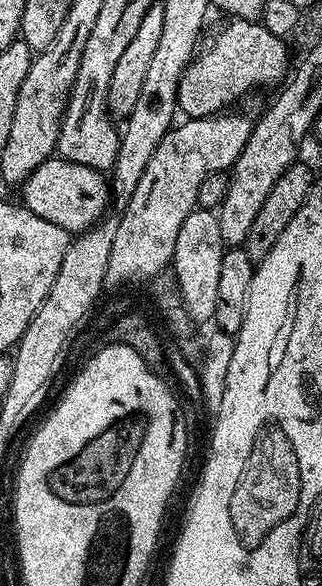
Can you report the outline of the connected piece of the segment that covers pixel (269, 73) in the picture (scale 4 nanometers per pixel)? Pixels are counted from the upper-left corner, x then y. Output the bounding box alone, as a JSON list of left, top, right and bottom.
[177,17,290,118]

